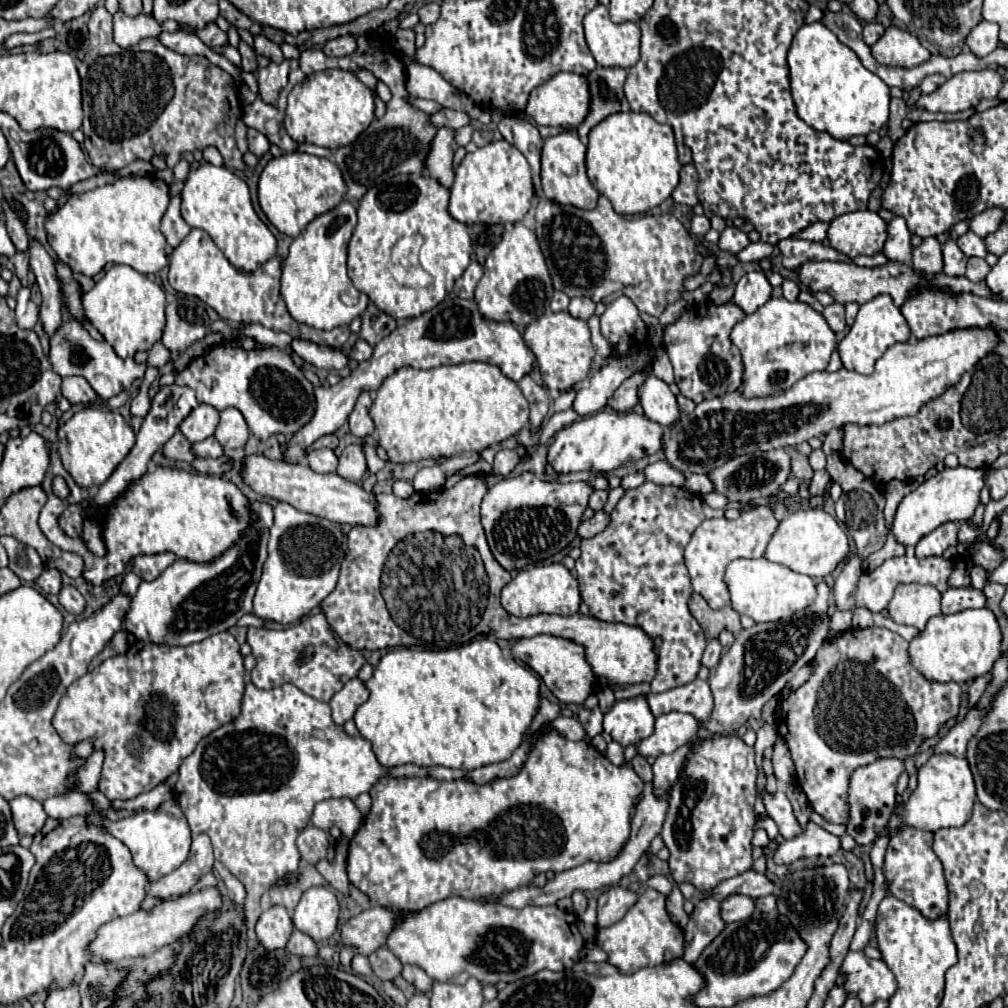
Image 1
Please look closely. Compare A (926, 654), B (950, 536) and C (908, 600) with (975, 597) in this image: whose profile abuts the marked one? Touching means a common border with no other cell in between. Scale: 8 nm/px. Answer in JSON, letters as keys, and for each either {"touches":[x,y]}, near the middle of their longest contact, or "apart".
{"A":{"touches":[963,610]},"B":"apart","C":{"touches":[940,604]}}

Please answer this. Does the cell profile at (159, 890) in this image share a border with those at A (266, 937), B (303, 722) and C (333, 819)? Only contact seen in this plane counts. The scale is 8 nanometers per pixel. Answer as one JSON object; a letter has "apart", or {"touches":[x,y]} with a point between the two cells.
{"A":"apart","B":{"touches":[210,843]},"C":"apart"}

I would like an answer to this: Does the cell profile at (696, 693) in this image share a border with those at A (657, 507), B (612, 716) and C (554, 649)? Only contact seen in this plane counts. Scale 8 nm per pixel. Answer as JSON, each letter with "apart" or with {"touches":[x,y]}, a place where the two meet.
{"A":{"touches":[673,688]},"B":{"touches":[649,707]},"C":"apart"}

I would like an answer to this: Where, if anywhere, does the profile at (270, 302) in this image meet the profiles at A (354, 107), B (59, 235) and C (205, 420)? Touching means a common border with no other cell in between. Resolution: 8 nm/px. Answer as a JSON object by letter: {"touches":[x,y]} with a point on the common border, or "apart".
{"A":"apart","B":{"touches":[168,257]},"C":"apart"}

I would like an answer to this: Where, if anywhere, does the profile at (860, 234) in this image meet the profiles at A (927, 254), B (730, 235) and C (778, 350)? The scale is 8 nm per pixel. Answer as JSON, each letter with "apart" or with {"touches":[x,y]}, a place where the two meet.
{"A":"apart","B":"apart","C":"apart"}

